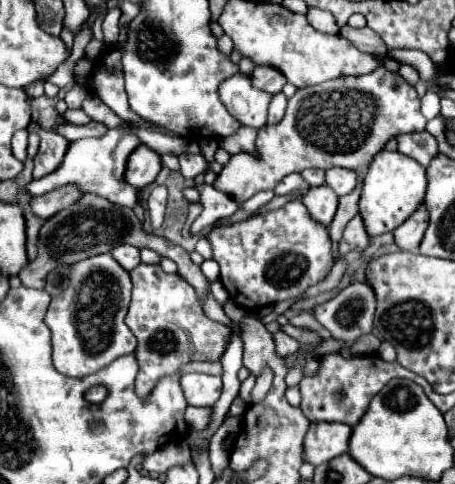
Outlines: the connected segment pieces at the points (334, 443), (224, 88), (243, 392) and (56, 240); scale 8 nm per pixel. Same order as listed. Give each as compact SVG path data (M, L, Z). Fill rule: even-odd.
M311 422L305 436L303 458L313 466L325 464L349 450L351 426L343 422Z
M235 74L219 84L221 104L243 126L261 128L267 124L269 98L271 98L271 94L253 90L249 76L245 76L245 74Z
M251 374L245 382L241 382L241 388L239 388L239 396L241 396L241 400L249 406L251 404L251 390L253 390L253 386L255 386L255 376Z
M83 194L75 204L71 204L69 208L65 208L65 210L57 212L55 216L51 216L49 220L45 220L45 224L39 230L37 258L33 262L29 262L21 270L19 276L23 280L23 286L43 288L47 274L53 272L55 268L75 264L79 260L85 260L85 258L91 258L97 254L111 252L111 248L115 248L119 244L131 244L135 248L151 248L165 258L171 258L179 266L179 276L185 278L191 286L195 286L199 300L209 292L209 280L203 276L201 268L197 264L193 264L193 260L189 258L189 252L185 252L181 246L171 244L169 240L165 240L157 234L145 232L141 220L135 216L135 212L131 208L111 204L107 198L101 198L97 194Z

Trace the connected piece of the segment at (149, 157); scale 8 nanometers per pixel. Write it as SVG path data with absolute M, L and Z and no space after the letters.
M141 144L129 156L129 168L125 172L125 180L135 188L145 188L151 182L155 182L159 172L161 172L161 154Z

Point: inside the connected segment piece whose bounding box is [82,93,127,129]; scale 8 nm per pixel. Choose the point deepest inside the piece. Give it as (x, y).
(93, 106)

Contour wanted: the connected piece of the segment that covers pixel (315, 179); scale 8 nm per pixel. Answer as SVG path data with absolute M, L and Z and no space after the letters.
M305 170L301 172L303 178L311 184L311 186L323 186L325 184L325 170Z

